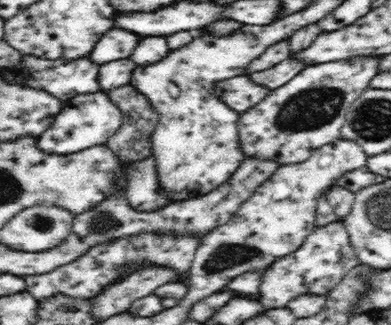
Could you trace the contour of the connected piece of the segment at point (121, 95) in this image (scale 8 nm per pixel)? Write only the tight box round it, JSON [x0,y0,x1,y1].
[105,84,159,164]

